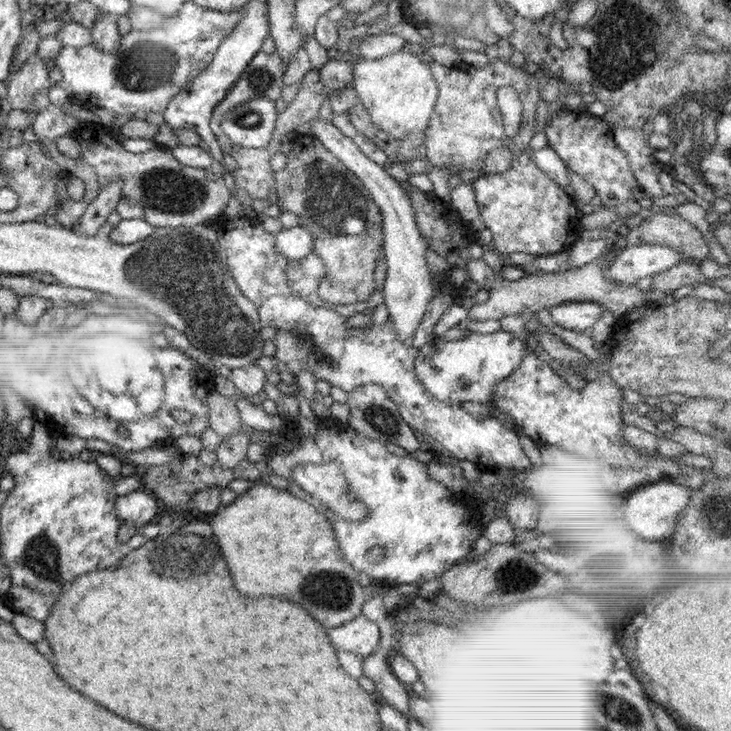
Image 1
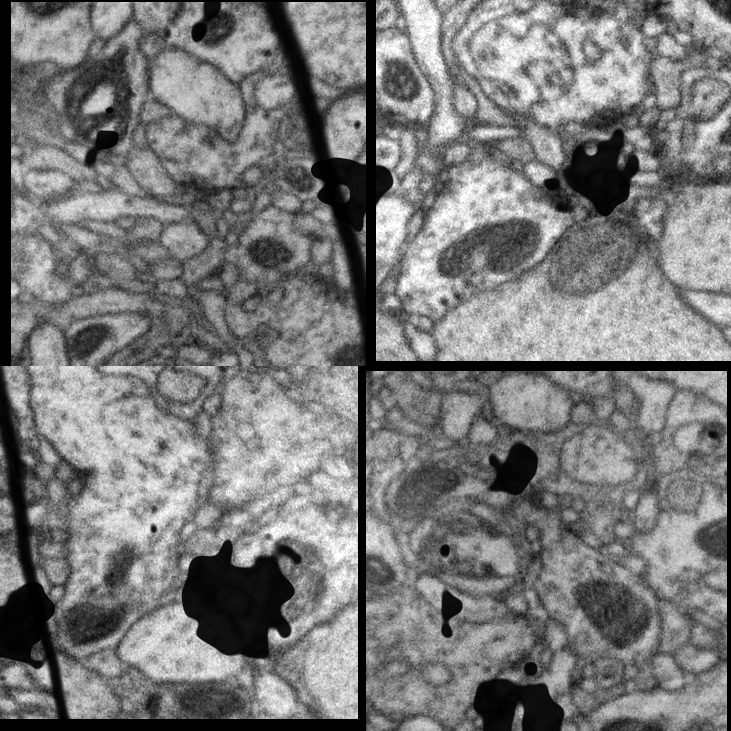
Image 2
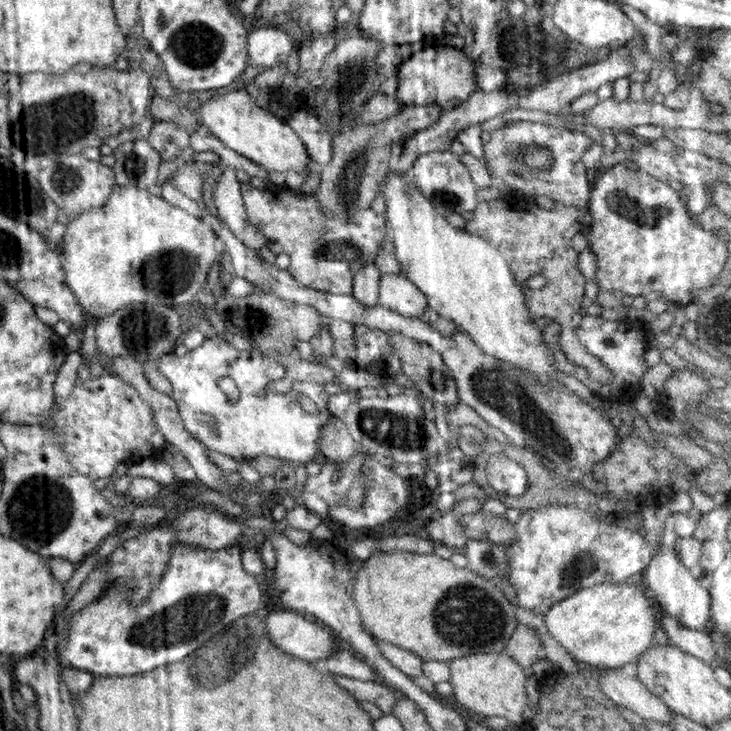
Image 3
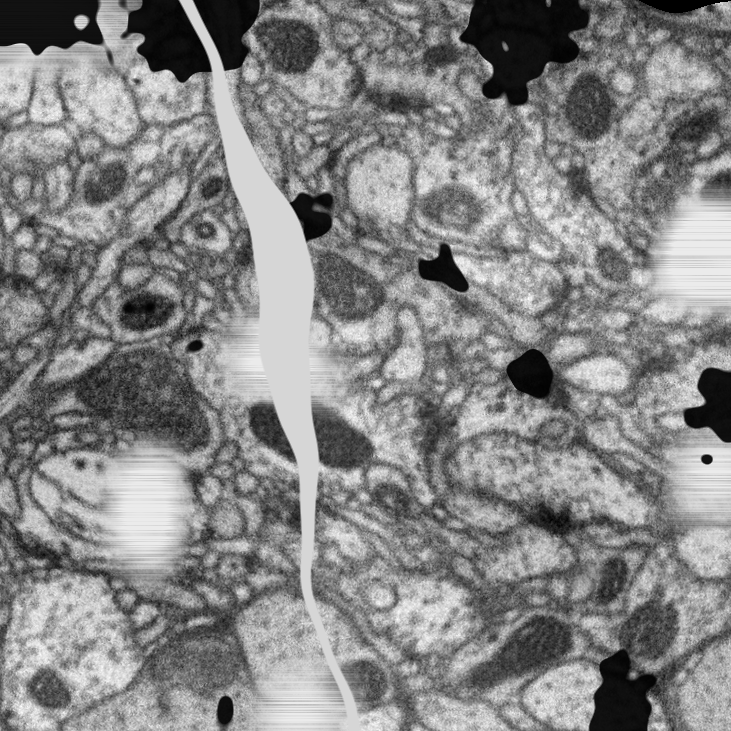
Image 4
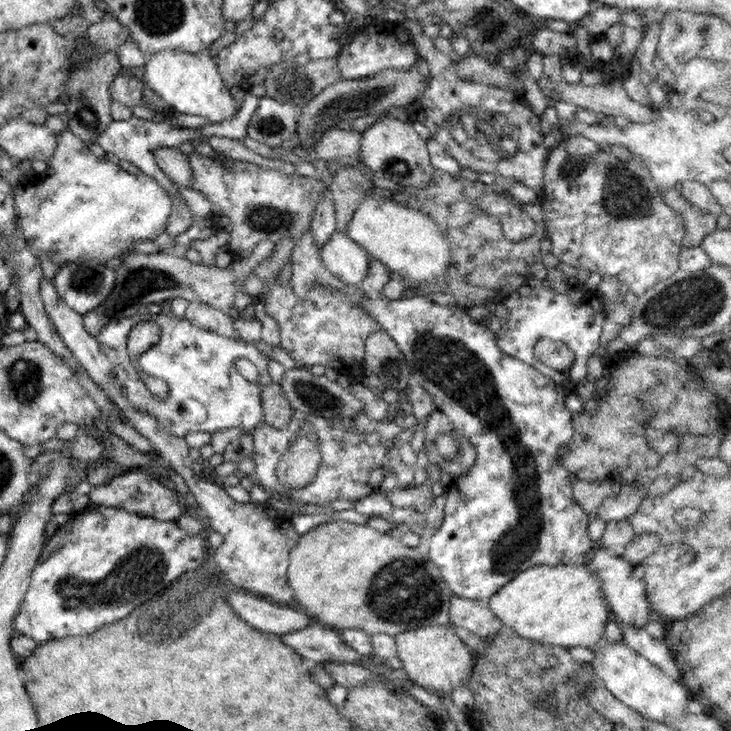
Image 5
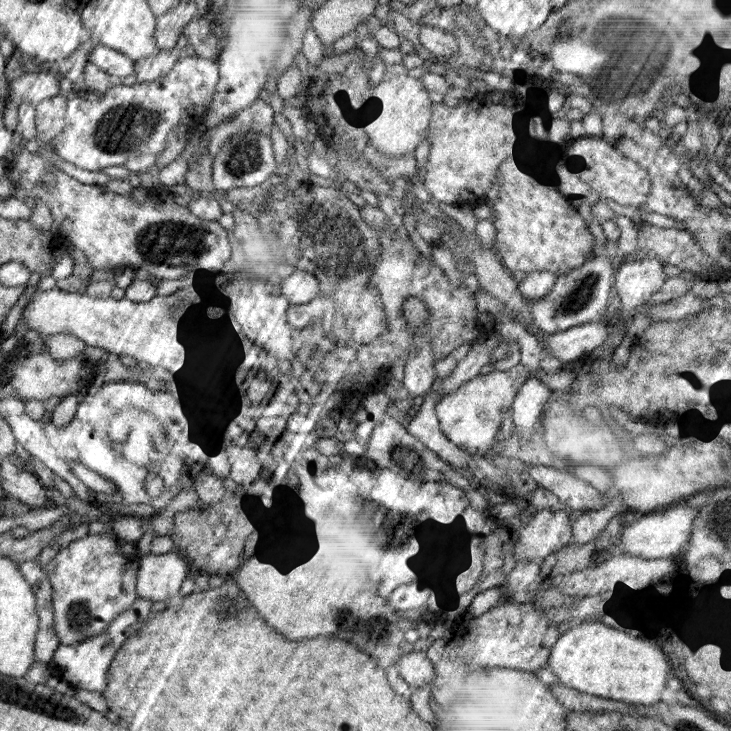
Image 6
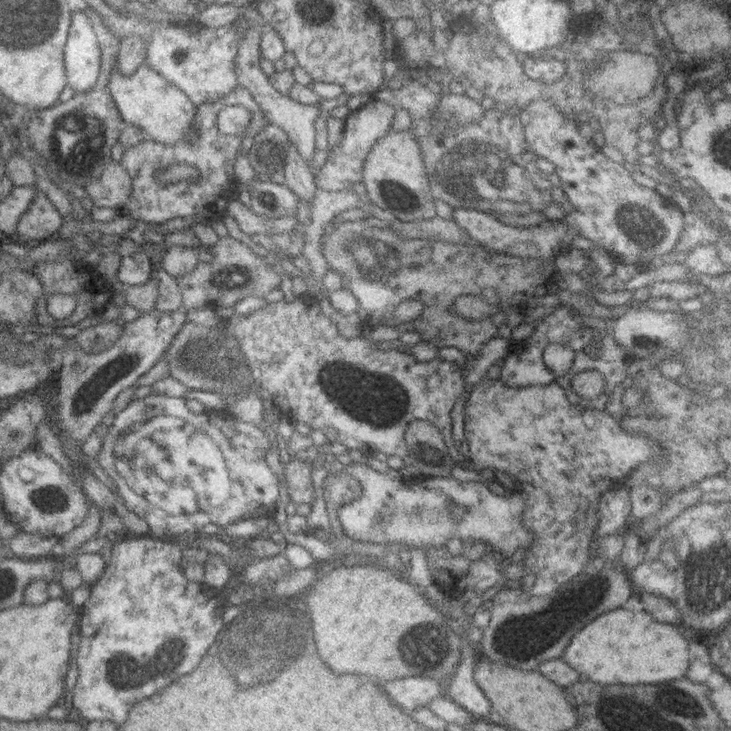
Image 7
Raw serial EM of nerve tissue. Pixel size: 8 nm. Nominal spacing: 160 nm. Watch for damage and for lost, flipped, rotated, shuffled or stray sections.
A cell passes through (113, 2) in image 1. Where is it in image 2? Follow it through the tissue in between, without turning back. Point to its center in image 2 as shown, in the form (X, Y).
(112, 8)

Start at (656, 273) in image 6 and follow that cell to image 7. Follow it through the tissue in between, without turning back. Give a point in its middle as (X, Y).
(705, 259)

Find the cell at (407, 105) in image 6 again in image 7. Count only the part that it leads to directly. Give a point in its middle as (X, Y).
(395, 175)

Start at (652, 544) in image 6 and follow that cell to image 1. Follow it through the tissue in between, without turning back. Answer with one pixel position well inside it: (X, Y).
(651, 513)

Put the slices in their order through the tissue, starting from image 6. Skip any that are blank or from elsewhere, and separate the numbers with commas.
6, 1, 4, 7, 2, 5, 3

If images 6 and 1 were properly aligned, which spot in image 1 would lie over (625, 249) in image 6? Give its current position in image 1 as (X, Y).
(618, 233)

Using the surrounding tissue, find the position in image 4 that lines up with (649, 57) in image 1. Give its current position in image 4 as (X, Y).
(626, 110)

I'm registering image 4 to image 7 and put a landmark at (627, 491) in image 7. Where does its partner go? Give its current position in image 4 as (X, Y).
(587, 538)

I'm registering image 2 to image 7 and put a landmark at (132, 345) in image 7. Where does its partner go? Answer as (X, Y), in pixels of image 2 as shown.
(134, 310)

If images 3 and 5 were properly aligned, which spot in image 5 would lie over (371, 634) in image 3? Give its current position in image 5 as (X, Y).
(312, 606)

